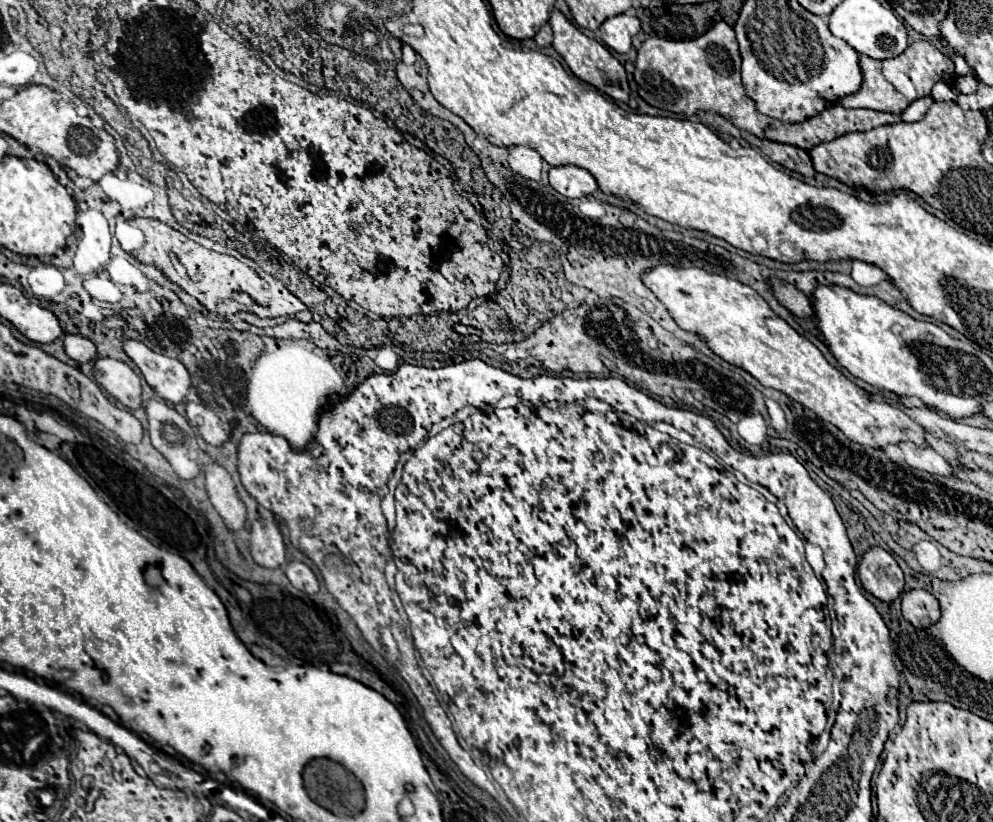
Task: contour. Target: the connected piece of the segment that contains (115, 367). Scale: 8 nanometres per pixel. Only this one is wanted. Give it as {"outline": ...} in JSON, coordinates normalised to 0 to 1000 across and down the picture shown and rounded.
{"outline":[[[99,436],[95,440],[95,462],[129,496],[139,496],[143,491],[141,457],[123,438]]]}

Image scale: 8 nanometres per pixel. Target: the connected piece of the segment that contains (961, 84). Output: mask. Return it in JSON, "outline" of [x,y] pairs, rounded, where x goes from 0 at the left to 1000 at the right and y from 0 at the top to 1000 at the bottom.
{"outline":[[[979,92],[965,95],[965,97],[963,97],[963,107],[965,107],[965,112],[969,112],[969,114],[979,114],[979,112],[983,112],[983,95],[979,95]]]}

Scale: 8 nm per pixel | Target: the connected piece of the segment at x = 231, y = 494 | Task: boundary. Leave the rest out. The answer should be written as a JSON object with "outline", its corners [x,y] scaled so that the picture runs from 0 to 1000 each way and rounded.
{"outline":[[[211,562],[205,567],[205,579],[207,579],[207,599],[211,603],[211,611],[220,620],[220,625],[226,630],[228,640],[232,645],[246,642],[248,616],[240,606],[232,577],[222,564]]]}

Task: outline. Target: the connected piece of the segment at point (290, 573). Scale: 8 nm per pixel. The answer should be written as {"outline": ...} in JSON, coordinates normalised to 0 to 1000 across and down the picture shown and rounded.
{"outline":[[[300,681],[292,684],[288,689],[288,701],[300,718],[304,718],[308,723],[318,723],[322,718],[322,708],[320,708],[318,698],[306,684],[300,684]]]}

